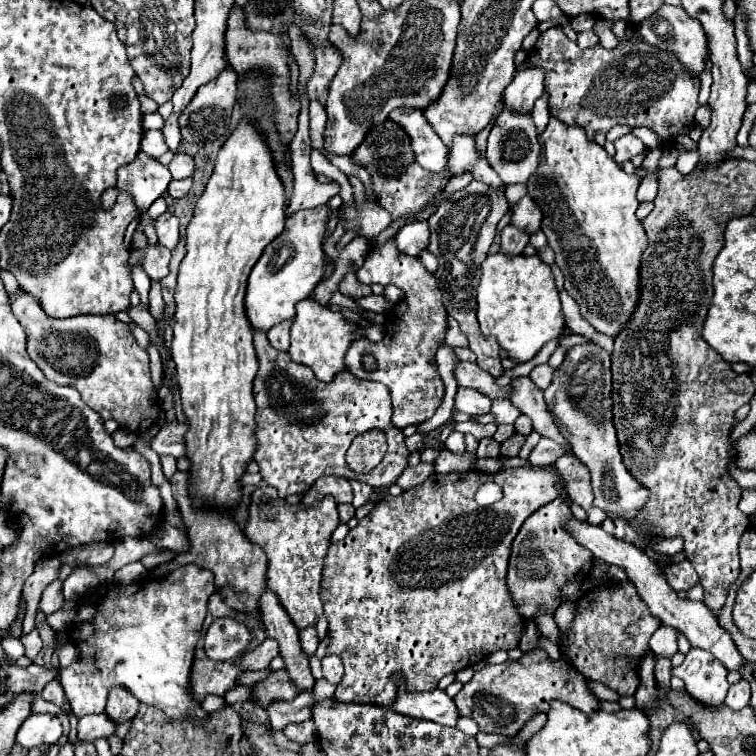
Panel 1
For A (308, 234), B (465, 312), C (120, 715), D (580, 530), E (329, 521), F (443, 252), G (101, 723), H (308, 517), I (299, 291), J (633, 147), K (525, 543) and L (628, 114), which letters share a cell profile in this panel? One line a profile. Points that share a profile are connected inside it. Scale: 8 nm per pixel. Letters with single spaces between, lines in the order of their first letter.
A I
B F
C
D
E H
G
J
K
L

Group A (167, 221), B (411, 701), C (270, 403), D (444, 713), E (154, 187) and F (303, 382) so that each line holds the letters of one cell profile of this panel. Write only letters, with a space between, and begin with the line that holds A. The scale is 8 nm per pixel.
A
B D
C F
E

